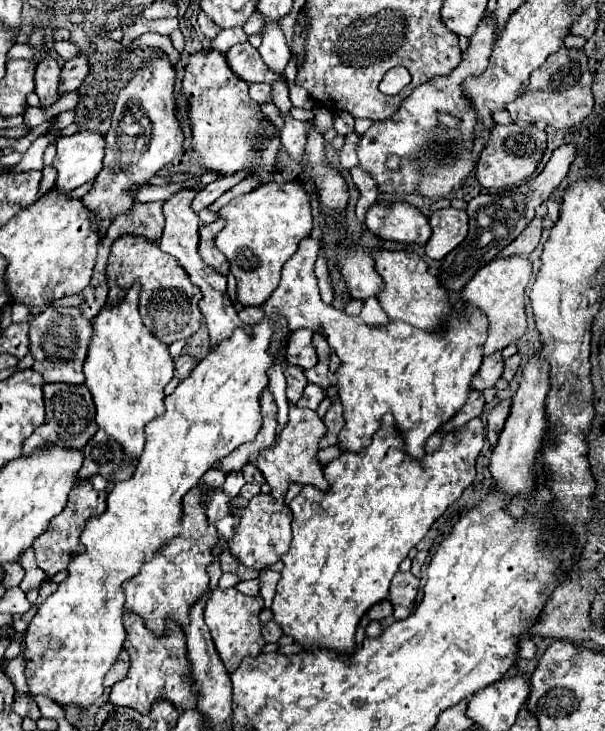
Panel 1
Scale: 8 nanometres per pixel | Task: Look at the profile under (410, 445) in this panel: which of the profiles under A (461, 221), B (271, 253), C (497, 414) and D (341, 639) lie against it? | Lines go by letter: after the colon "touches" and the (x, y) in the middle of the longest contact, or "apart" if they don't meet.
A: apart
B: touches (282, 268)
C: apart
D: touches (400, 437)

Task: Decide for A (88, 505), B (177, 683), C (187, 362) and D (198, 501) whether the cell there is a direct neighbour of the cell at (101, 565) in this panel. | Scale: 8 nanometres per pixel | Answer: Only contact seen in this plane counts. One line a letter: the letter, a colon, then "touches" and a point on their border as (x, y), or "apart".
A: touches (83, 529)
B: touches (124, 628)
C: touches (190, 371)
D: touches (161, 545)

